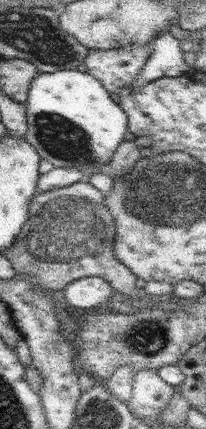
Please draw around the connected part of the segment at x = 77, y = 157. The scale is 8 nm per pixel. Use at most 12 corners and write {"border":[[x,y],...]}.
{"border":[[78,70],[38,72],[25,140],[55,167],[108,171],[128,120]]}

